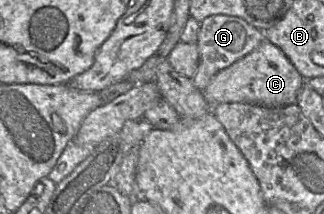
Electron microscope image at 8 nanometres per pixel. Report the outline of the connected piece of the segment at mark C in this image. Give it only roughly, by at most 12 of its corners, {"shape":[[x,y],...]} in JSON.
{"shape":[[266,39],[218,72],[211,105],[296,104],[306,80]]}

